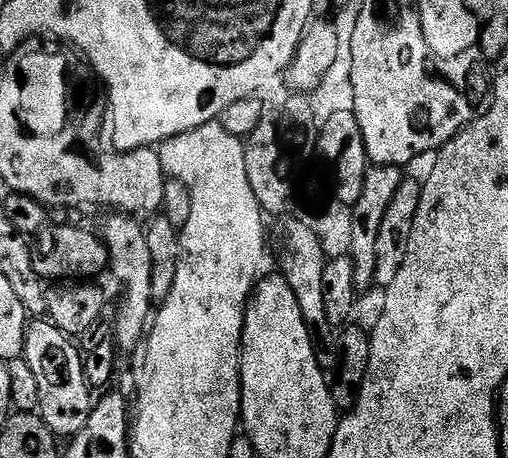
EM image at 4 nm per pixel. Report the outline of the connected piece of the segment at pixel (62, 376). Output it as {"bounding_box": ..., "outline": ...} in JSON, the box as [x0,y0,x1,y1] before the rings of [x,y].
{"bounding_box":[24,321,96,440],"outline":[[[31,321],[26,327],[26,349],[24,356],[40,387],[38,410],[48,428],[59,439],[69,440],[84,429],[96,402],[90,395],[92,389],[86,380],[83,355],[67,334],[50,321]]]}

